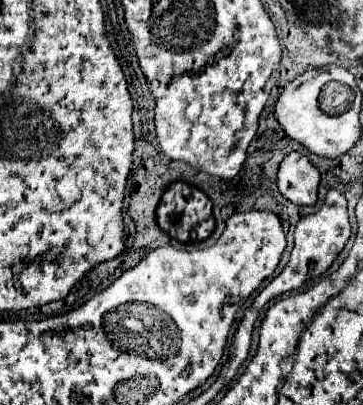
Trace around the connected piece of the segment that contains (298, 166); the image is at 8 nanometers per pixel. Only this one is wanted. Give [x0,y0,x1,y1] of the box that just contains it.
[278,152,320,204]

